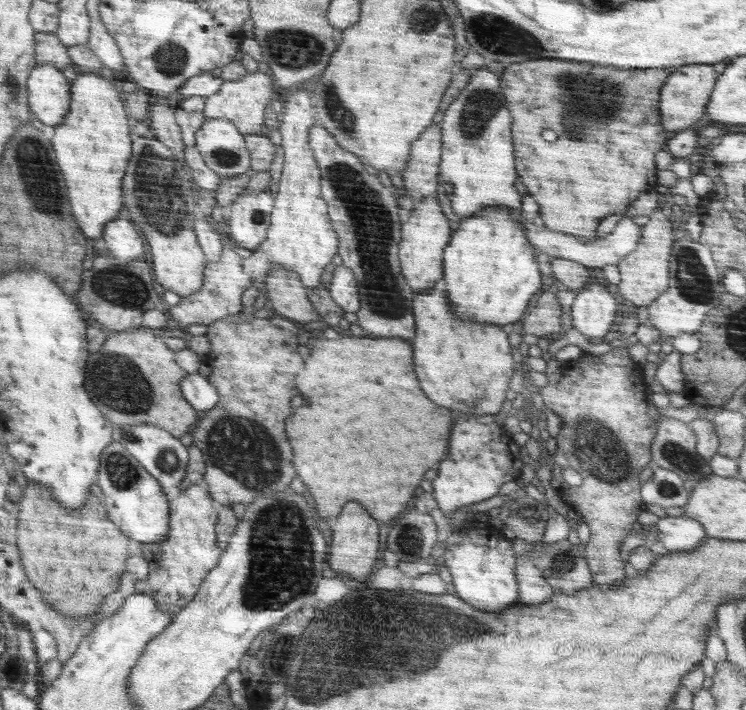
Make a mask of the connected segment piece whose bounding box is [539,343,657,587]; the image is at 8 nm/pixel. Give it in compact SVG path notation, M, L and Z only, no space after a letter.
M613 343L613 348L609 352L606 352L606 354L597 356L597 361L595 363L593 363L593 361L581 361L579 358L565 362L563 373L559 378L558 384L554 384L554 386L544 386L539 394L543 398L546 410L558 414L562 421L560 431L555 438L557 449L554 454L554 464L556 464L558 468L572 468L572 470L576 470L576 472L582 476L583 481L579 486L572 487L567 485L566 482L563 482L559 490L559 495L570 508L578 510L578 512L582 514L583 522L589 526L590 540L584 544L583 549L584 557L593 574L593 583L601 587L620 586L620 584L625 583L624 576L626 576L626 574L624 574L624 562L622 562L622 558L620 558L620 542L632 532L632 529L634 529L634 522L636 522L636 518L638 518L640 512L642 512L642 504L644 504L645 500L641 497L640 480L638 480L638 476L640 476L640 472L644 470L646 464L653 464L653 454L650 454L650 446L653 446L652 438L654 438L654 434L656 434L657 422L655 420L650 420L650 418L646 418L646 410L648 410L648 404L646 404L646 384L644 384L642 378L640 378L640 368L638 368L638 364L634 364L634 362L630 360L630 354L628 354L628 348L626 346L620 347L617 343Z

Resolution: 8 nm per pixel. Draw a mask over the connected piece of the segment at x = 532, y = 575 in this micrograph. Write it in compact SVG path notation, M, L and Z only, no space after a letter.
M516 555L516 576L520 584L520 602L526 605L549 603L554 592L545 575L528 555Z

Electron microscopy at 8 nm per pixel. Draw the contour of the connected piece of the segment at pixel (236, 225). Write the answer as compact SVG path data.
M244 190L227 206L227 232L235 245L254 252L266 238L276 196L258 196Z

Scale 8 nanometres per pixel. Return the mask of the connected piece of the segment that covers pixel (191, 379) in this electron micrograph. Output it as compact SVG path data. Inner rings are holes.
M200 373L188 374L181 382L184 397L199 412L208 412L219 402L219 394L209 380Z

